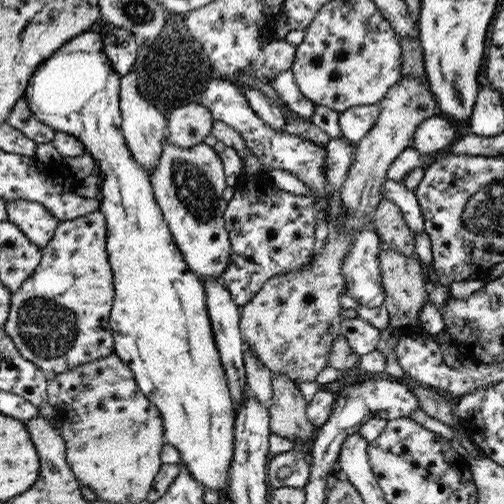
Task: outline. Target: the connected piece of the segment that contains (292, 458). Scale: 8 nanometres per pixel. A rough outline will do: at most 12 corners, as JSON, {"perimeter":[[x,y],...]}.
{"perimeter":[[300,448],[269,462],[274,489],[304,488],[309,465]]}

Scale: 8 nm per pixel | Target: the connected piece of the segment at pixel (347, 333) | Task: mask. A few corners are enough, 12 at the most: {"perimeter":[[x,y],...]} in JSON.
{"perimeter":[[360,317],[343,319],[345,336],[354,354],[377,350],[380,331]]}

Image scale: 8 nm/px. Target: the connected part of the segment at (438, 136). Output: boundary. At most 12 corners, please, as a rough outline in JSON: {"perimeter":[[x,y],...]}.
{"perimeter":[[435,114],[418,126],[412,148],[425,157],[460,139],[460,126]]}

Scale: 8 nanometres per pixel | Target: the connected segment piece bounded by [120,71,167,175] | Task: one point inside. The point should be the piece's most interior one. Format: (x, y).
(144, 126)

